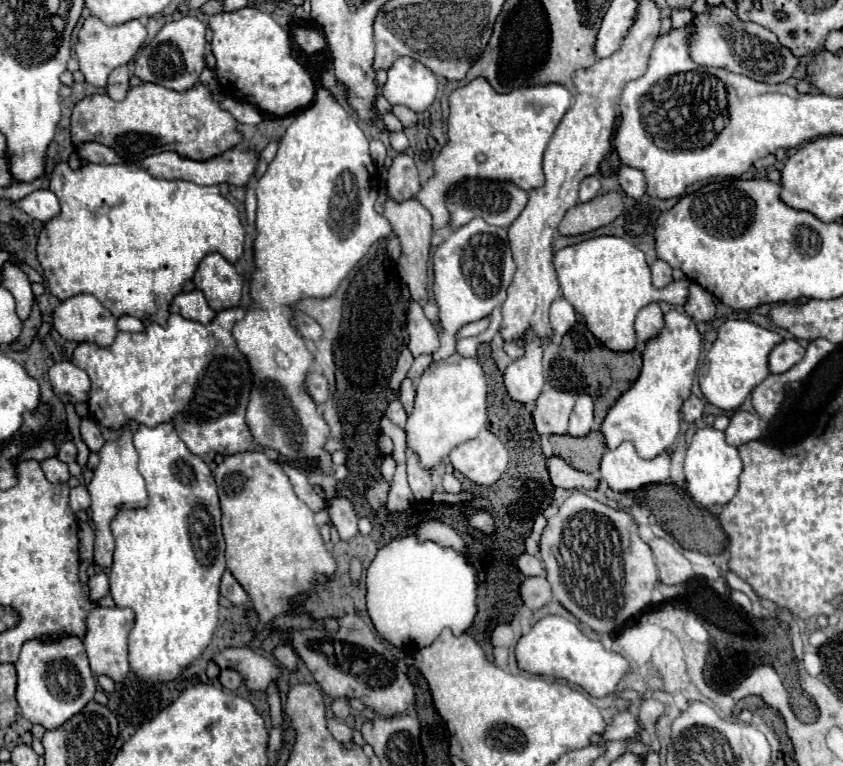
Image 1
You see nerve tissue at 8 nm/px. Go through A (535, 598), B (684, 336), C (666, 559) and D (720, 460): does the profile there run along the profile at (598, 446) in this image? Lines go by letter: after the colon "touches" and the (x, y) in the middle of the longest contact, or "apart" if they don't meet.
A: apart
B: touches (603, 436)
C: apart
D: apart

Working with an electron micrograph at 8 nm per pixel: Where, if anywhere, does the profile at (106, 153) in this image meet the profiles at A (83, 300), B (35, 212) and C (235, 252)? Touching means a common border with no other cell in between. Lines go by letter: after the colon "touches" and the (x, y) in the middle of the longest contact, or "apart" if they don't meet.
A: apart
B: apart
C: touches (105, 163)

